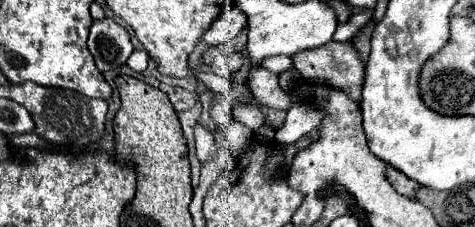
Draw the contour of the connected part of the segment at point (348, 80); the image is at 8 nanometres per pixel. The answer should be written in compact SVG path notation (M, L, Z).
M327 42L319 48L309 48L303 52L297 52L293 58L293 66L303 74L305 80L311 78L321 78L321 80L329 80L331 86L335 88L343 88L343 92L353 100L353 102L361 102L361 88L363 88L363 78L365 78L365 70L363 64L359 60L359 54L355 50L355 46L351 42Z

